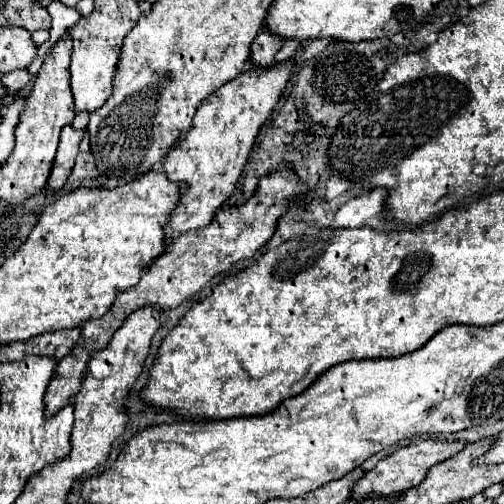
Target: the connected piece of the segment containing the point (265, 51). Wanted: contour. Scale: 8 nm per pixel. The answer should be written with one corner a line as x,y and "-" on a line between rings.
263,27
255,37
255,41
251,43
251,61
255,65
269,67
275,61
277,51
283,47
283,41
285,39
281,35
275,35
267,27

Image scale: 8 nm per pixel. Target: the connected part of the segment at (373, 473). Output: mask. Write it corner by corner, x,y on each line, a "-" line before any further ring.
423,439
423,441
411,443
411,445
407,445
407,447
401,447
401,449
397,449
395,453
391,453
389,457
381,459
371,471
367,471
367,473
355,483
351,497
359,503
359,501
363,501
369,493
377,493
377,495
397,495
397,493
401,493
401,491
407,491
407,489
411,489
411,487
417,487
417,485
425,479
427,471
429,471
433,465
437,465
437,463
445,461
447,457
453,457
455,453
463,451
465,445
467,445
467,441

